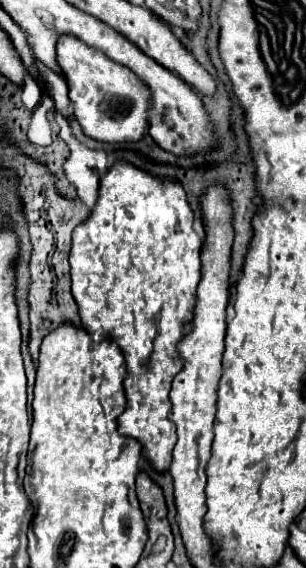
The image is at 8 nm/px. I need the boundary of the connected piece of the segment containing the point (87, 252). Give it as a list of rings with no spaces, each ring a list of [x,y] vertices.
[[[124,159],[114,161],[114,165],[102,175],[100,187],[98,187],[98,199],[96,199],[94,209],[90,211],[88,219],[82,221],[82,225],[78,225],[74,229],[74,233],[72,233],[72,249],[70,249],[72,295],[74,295],[74,299],[76,299],[78,307],[80,307],[82,325],[90,333],[100,333],[100,335],[112,337],[118,343],[118,347],[122,347],[122,353],[124,353],[124,359],[126,359],[128,373],[126,373],[126,379],[124,379],[124,389],[126,389],[128,405],[126,405],[126,411],[118,417],[118,433],[136,437],[142,443],[144,451],[146,451],[146,459],[158,471],[166,471],[170,467],[172,449],[174,449],[174,443],[176,443],[176,425],[168,419],[168,415],[170,415],[170,397],[168,397],[168,393],[170,393],[170,385],[172,385],[174,375],[182,367],[182,363],[178,361],[176,343],[184,335],[184,323],[192,317],[194,299],[196,299],[196,287],[198,287],[198,281],[200,281],[200,249],[202,249],[202,237],[194,229],[194,213],[192,213],[192,209],[190,209],[190,205],[186,201],[186,191],[182,187],[182,181],[178,181],[174,177],[156,177],[156,175],[150,175],[148,171],[138,169],[136,165],[132,165],[132,163],[124,161]]]

